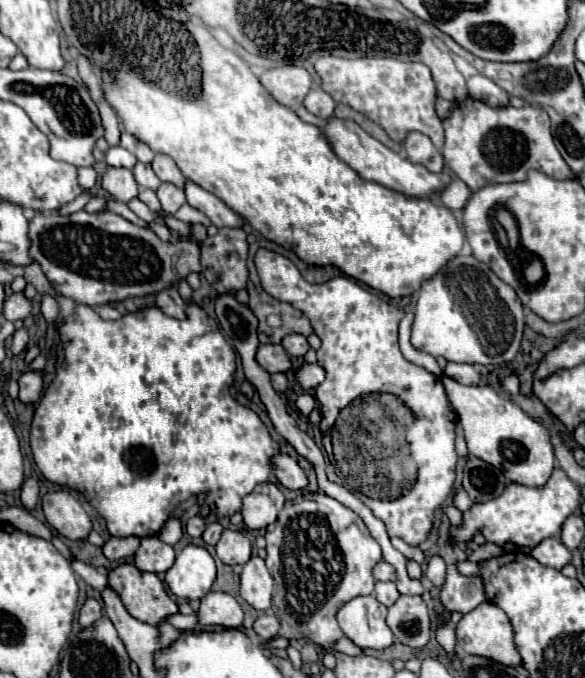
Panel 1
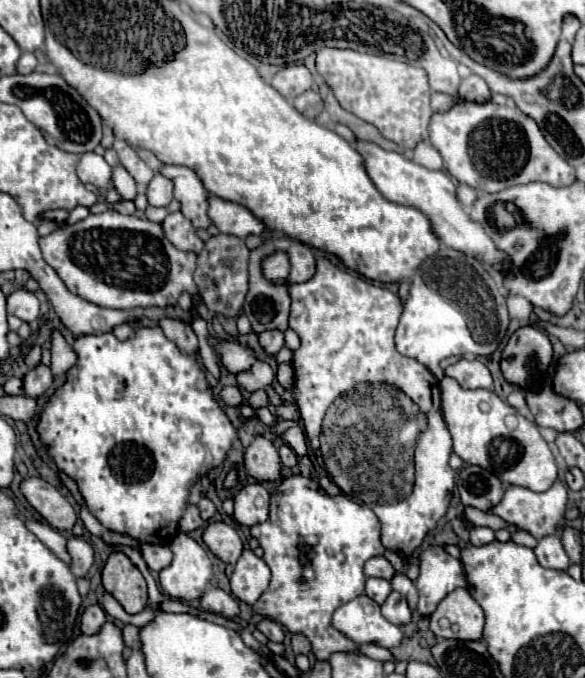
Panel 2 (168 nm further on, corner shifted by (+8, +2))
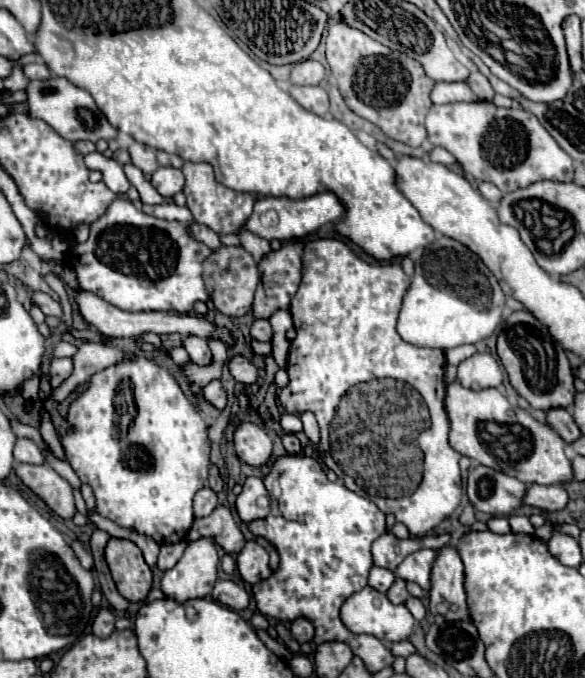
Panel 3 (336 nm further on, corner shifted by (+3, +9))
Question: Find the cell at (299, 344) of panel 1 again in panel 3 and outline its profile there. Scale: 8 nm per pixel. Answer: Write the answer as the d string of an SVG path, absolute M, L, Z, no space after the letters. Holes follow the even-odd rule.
M254 320L252 328L250 328L250 334L254 340L260 340L260 342L272 342L272 336L274 336L274 330L270 326L268 320Z

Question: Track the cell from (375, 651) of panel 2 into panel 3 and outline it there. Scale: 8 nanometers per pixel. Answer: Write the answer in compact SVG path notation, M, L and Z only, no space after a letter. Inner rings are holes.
M402 640L402 642L396 642L396 644L392 644L392 648L390 648L390 652L392 652L392 656L410 656L410 654L414 654L416 650L414 650L414 646L408 642L408 640Z

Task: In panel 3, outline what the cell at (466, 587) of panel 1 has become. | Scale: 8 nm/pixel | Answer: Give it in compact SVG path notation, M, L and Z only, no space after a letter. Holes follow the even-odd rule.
M430 548L412 552L394 570L394 574L400 576L400 578L404 578L404 580L420 584L424 590L430 590L430 572L432 572L432 564L434 564L436 556L438 556L438 550L430 550Z

